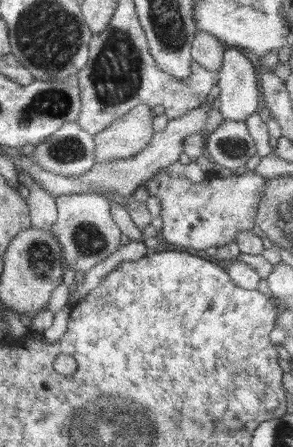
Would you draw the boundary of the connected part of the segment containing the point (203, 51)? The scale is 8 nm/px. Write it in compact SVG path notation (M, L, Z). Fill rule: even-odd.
M197 29L195 38L191 42L192 61L217 74L221 69L224 50L225 46L216 36L203 29Z

